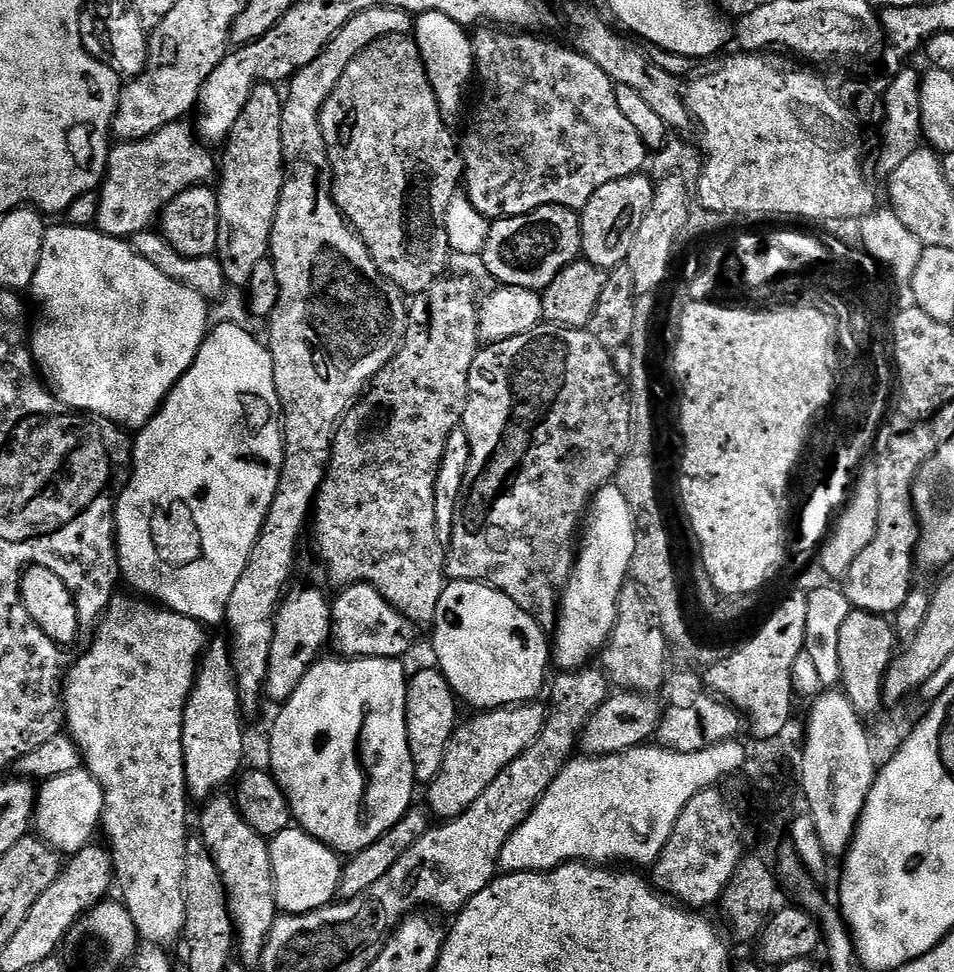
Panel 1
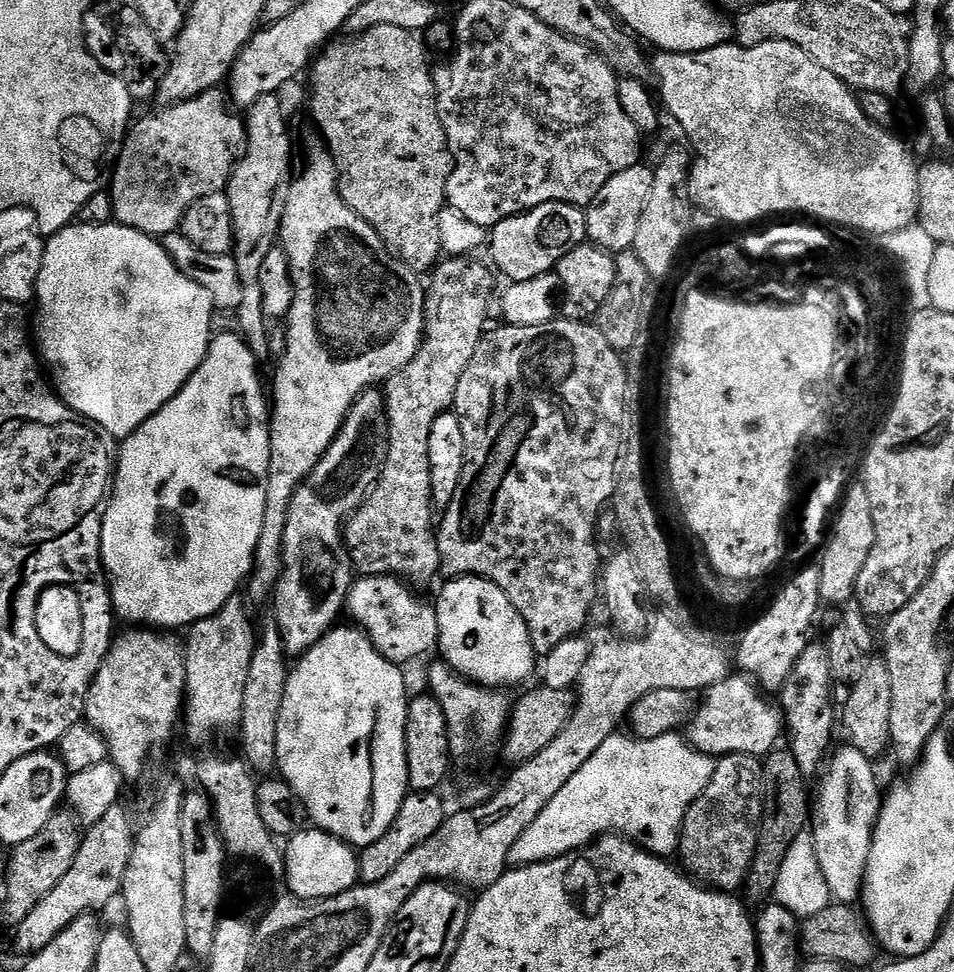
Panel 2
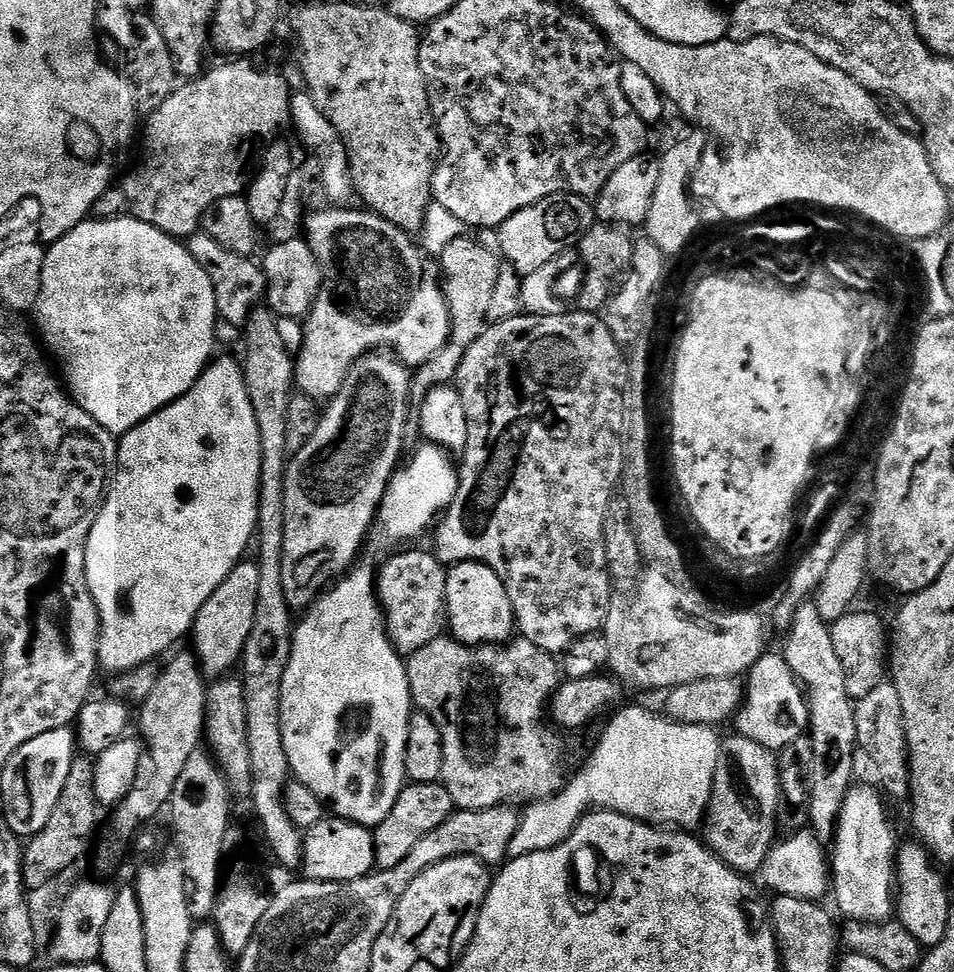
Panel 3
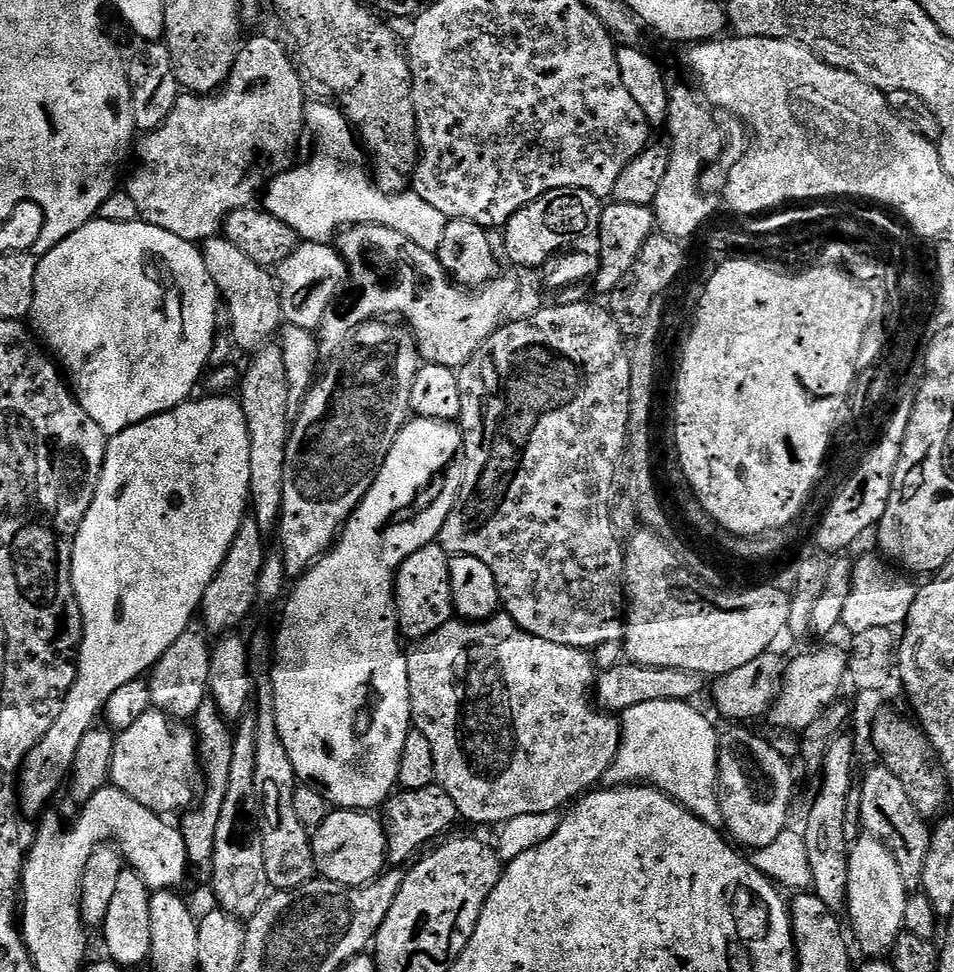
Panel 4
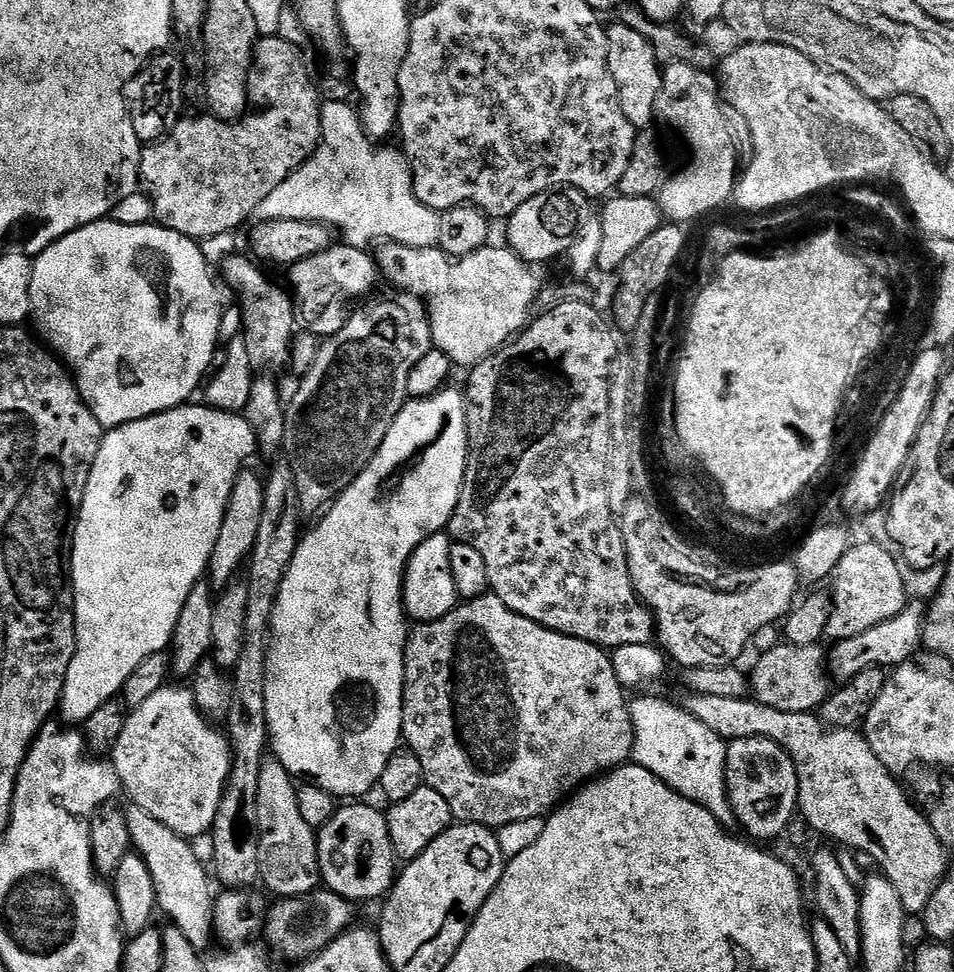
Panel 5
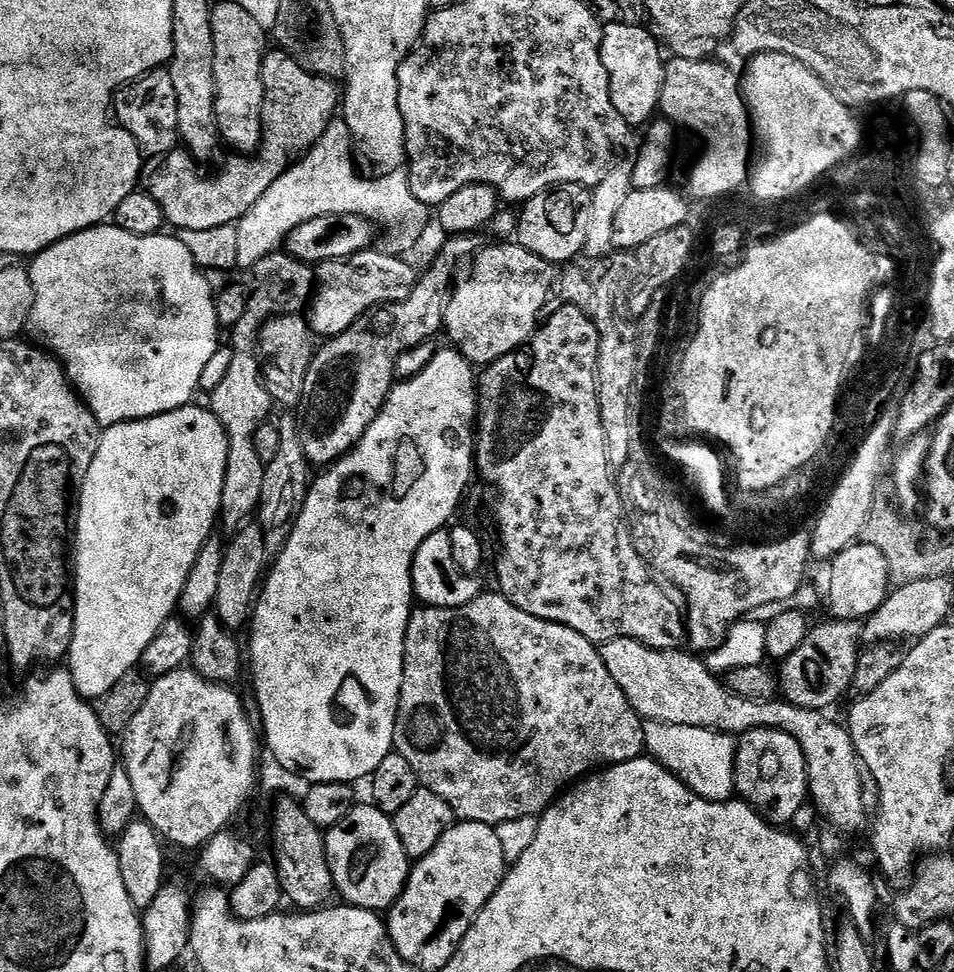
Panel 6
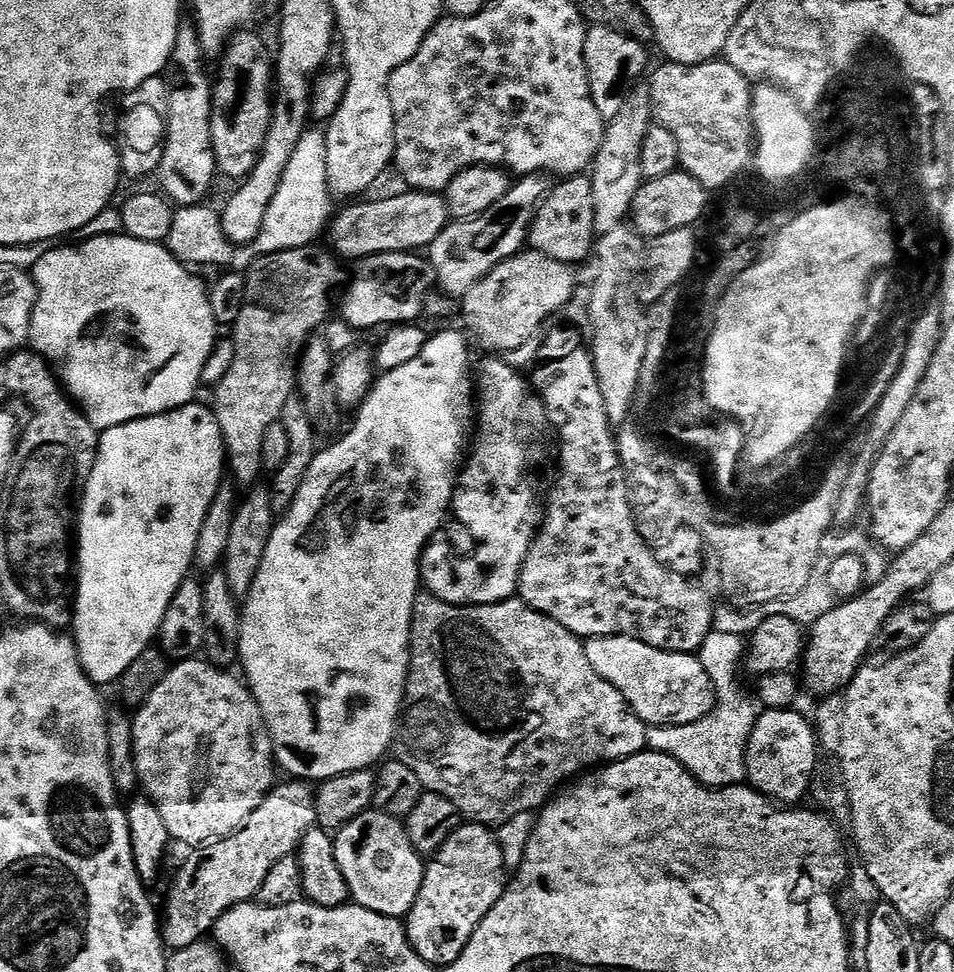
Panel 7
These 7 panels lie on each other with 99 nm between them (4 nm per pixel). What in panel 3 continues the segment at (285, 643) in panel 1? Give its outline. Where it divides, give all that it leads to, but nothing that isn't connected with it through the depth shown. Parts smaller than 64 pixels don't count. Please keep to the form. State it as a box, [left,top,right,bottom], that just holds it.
[282,355,413,608]

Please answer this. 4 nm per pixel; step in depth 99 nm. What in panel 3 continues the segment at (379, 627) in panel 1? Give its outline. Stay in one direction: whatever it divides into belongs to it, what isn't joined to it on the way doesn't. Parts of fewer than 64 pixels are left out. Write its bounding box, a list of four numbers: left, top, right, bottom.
[376,550,448,658]

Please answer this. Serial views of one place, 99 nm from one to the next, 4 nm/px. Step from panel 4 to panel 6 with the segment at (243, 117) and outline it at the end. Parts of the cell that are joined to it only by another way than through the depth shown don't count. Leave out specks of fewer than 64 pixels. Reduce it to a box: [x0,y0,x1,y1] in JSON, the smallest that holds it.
[150,50,341,231]

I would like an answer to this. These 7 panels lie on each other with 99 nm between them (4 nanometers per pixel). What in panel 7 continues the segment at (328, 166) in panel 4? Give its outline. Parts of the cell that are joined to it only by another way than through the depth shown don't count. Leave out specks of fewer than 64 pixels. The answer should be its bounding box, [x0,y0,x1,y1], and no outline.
[231,129,334,275]

